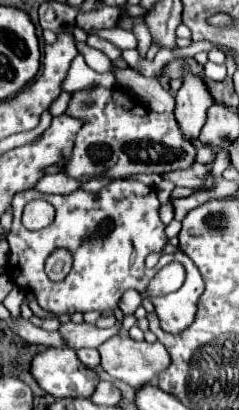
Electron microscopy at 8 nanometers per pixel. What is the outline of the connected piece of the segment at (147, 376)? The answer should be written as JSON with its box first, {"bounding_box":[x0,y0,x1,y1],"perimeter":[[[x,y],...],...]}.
{"bounding_box":[98,337,170,389],"perimeter":[[[112,337],[106,343],[102,343],[98,351],[102,355],[102,369],[114,379],[126,381],[134,389],[142,389],[144,385],[150,385],[150,383],[158,385],[158,375],[170,365],[170,355],[166,347],[160,345],[158,341],[150,345],[148,341],[134,341],[130,337]]]}

